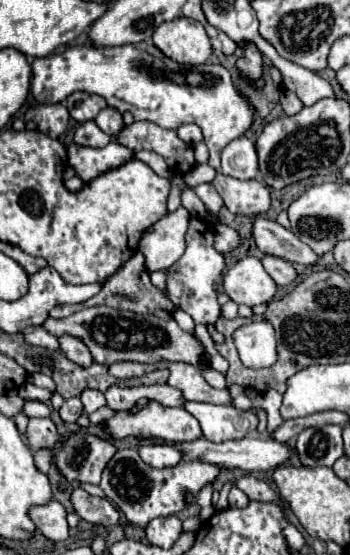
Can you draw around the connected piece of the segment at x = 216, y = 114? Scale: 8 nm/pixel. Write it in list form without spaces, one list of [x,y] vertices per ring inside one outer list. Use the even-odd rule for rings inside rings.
[[[92,43],[68,47],[64,53],[32,61],[34,77],[44,79],[38,103],[52,105],[64,101],[76,91],[96,93],[120,113],[130,111],[134,119],[148,119],[160,127],[176,129],[184,123],[196,123],[204,133],[210,159],[208,165],[220,167],[220,151],[252,125],[252,107],[246,97],[238,95],[230,73],[222,65],[182,65],[168,59],[154,45],[120,45],[94,47]],[[38,67],[38,75],[36,75]]]

